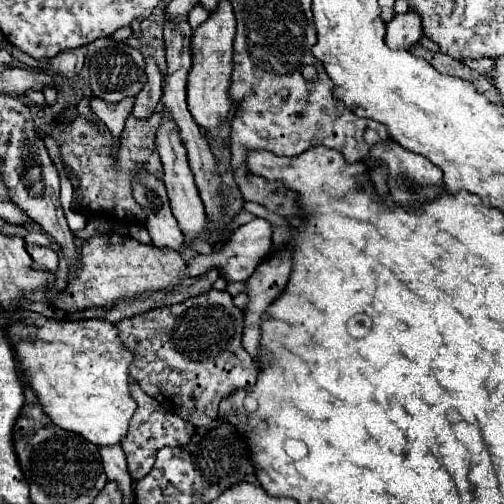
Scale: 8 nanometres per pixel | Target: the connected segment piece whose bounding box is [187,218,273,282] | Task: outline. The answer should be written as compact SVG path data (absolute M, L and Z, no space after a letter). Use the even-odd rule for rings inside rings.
M255 218L249 224L239 226L227 238L227 242L223 246L215 246L209 256L197 256L197 258L193 258L189 262L189 266L187 266L187 274L199 276L199 274L203 274L203 272L207 272L211 268L217 268L217 270L223 270L225 276L229 280L233 280L233 282L247 280L255 272L257 264L261 264L263 258L271 252L271 246L273 246L271 244L271 236L273 236L273 224L269 220L265 220L265 218Z

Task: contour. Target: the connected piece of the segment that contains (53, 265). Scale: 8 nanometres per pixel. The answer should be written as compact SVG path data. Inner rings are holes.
M27 244L27 252L31 254L33 258L33 266L39 270L51 270L55 272L57 270L57 264L59 264L59 256L55 250L47 248L47 246L35 246L35 244Z

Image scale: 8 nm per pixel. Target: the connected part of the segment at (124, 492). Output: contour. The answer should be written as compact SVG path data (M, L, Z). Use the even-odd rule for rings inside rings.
M111 446L111 448L101 448L101 460L105 466L105 474L111 482L119 484L121 496L123 498L131 498L133 496L133 488L131 488L131 474L127 470L127 460L125 454L121 450L121 446Z

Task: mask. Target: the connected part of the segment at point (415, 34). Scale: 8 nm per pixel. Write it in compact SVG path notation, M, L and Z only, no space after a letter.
M407 12L407 14L397 14L387 24L385 42L393 50L399 50L399 48L411 50L411 46L415 46L421 36L423 36L423 26L421 26L419 14Z

